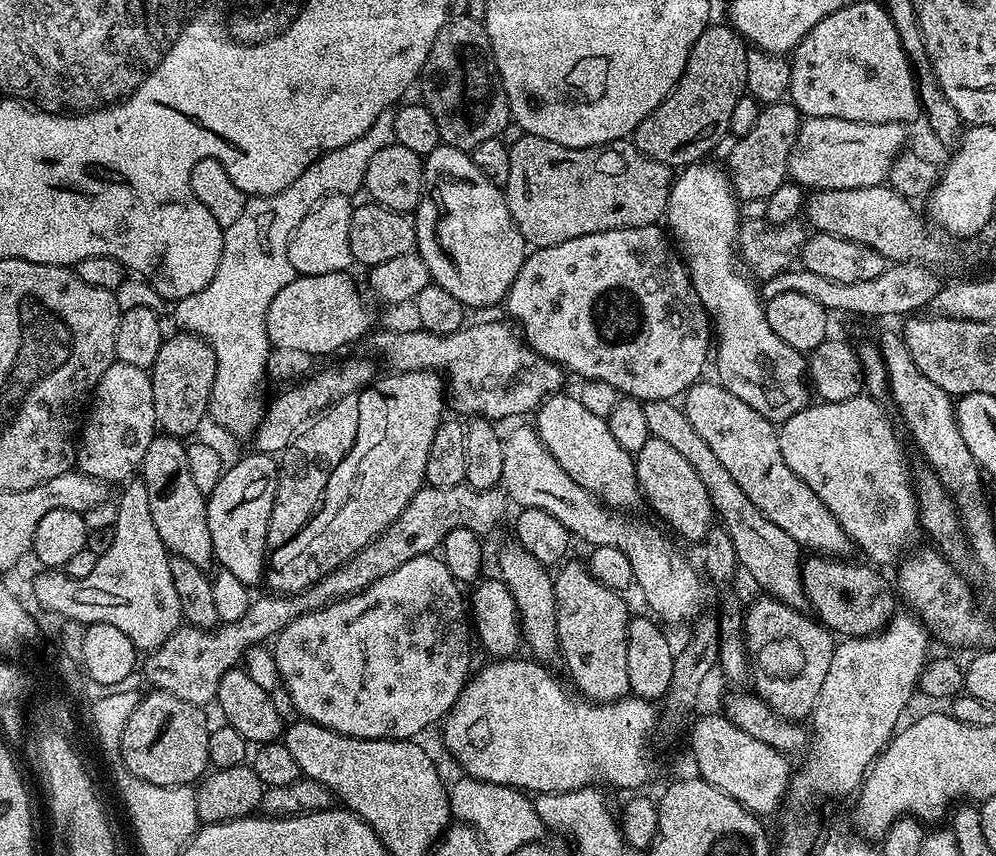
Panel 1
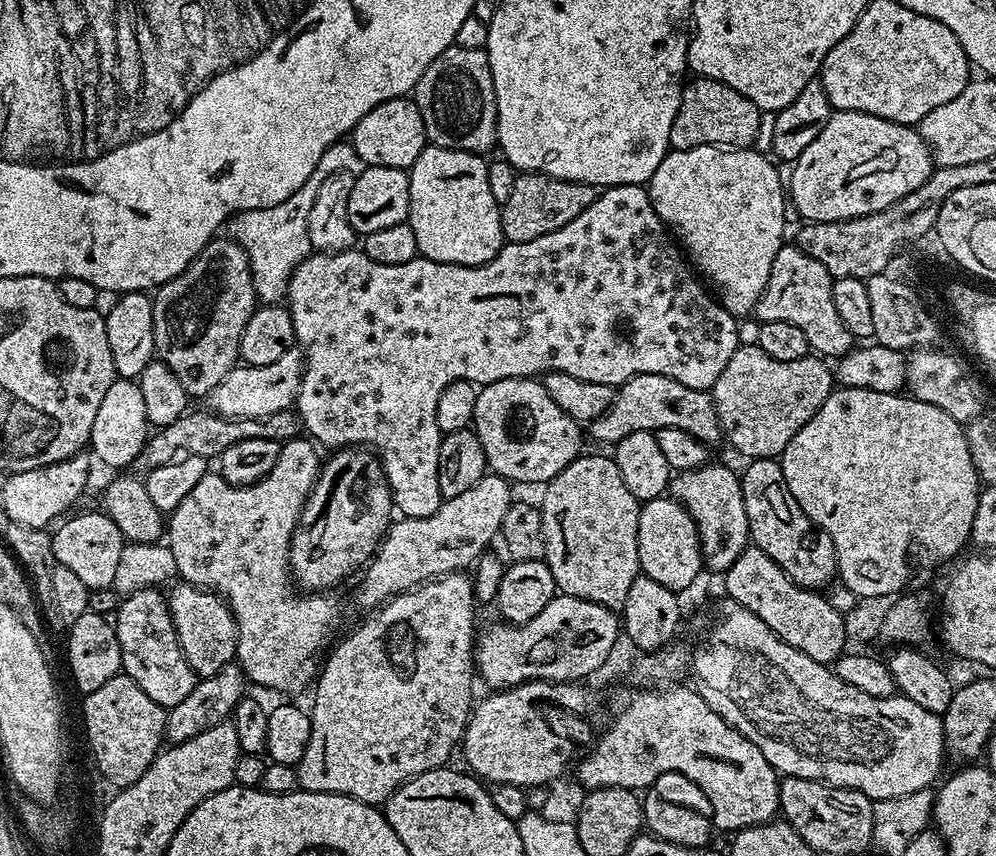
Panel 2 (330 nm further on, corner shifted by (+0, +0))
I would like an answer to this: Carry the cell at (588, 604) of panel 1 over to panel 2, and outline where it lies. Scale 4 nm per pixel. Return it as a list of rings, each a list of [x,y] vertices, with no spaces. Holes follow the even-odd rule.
[[[581,454],[548,481],[543,492],[544,501],[539,501],[538,507],[544,531],[544,560],[550,574],[554,574],[557,589],[565,596],[598,602],[598,606],[623,609],[634,578],[641,575],[638,562],[638,514],[641,501],[636,500],[630,490],[626,490],[626,482],[622,482],[622,474],[615,459],[611,455]]]

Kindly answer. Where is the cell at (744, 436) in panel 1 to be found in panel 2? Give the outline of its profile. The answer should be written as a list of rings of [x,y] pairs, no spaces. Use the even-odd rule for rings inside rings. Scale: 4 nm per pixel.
[[[638,374],[619,385],[610,410],[590,425],[593,438],[608,446],[614,446],[631,432],[655,432],[657,428],[686,430],[686,434],[709,446],[715,446],[722,440],[720,419],[716,416],[711,395],[690,386],[682,386],[673,376],[662,374]]]

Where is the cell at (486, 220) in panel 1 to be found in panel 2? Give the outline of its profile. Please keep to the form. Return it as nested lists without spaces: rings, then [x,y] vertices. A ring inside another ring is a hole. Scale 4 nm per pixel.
[[[426,146],[408,172],[410,210],[407,224],[414,230],[418,253],[423,259],[439,264],[478,266],[490,262],[504,247],[504,231],[500,221],[501,204],[494,198],[488,181],[488,160],[475,152],[459,152],[453,148]]]

